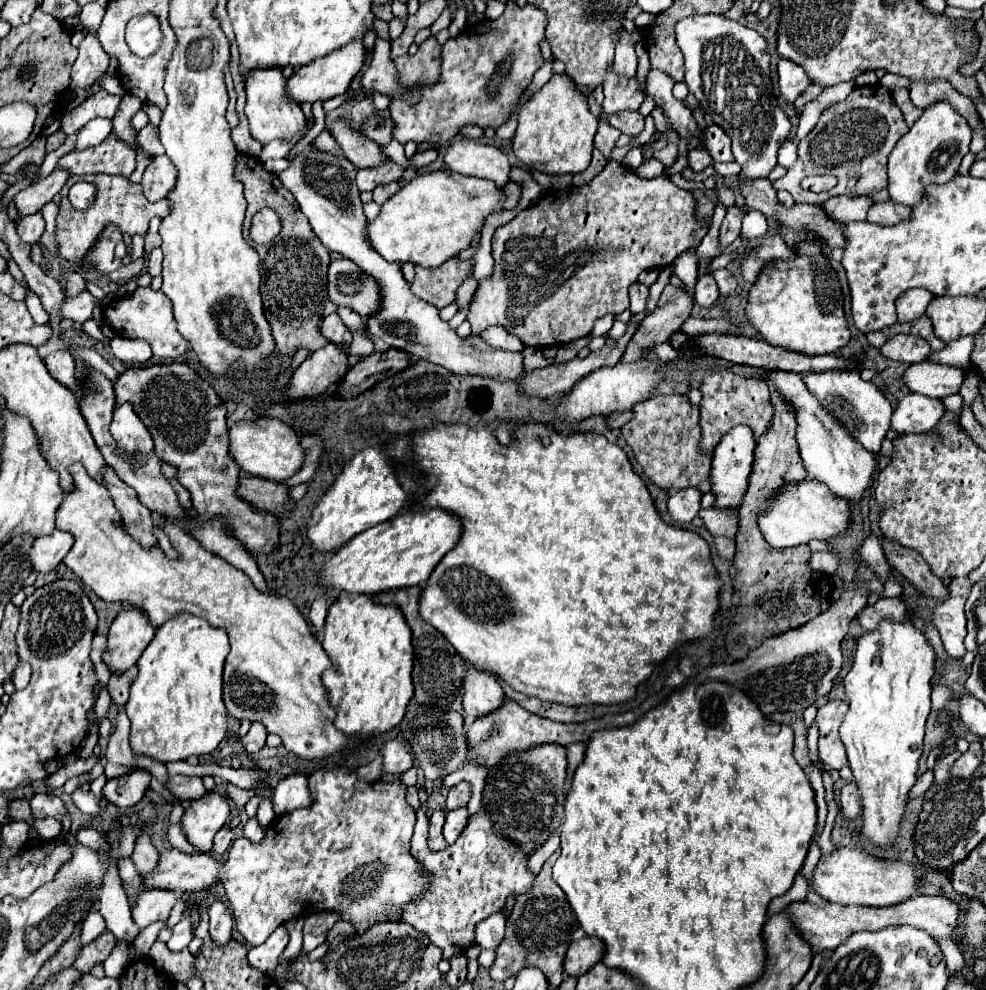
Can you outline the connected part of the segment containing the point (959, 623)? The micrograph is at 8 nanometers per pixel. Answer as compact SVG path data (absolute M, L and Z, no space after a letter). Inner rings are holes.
M950 596L946 602L934 608L934 626L942 636L946 652L954 658L962 658L964 638L966 638L966 616L964 616L964 596Z

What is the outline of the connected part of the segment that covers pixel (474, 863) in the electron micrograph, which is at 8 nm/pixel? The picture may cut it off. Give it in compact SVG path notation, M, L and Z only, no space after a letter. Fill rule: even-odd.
M482 804L482 808L470 816L468 826L458 840L440 852L432 852L428 848L428 830L429 818L420 808L416 810L412 856L426 866L432 878L428 892L406 908L402 920L428 934L432 944L442 948L444 960L452 960L474 944L478 922L500 912L510 896L532 890L536 874L528 870L530 854L526 854L516 842L494 832L494 822L486 804Z

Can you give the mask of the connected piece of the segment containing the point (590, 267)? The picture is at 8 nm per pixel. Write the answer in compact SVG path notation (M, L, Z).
M600 122L594 142L606 158L604 170L590 184L580 188L572 186L568 190L548 192L536 204L522 210L514 220L496 228L492 238L494 272L478 282L478 290L466 318L472 326L472 334L480 334L484 328L498 324L504 326L508 334L518 336L524 346L534 348L584 338L592 332L592 326L600 316L620 314L628 308L628 288L636 282L640 272L670 266L680 252L704 238L710 222L704 226L694 218L696 200L692 194L674 186L668 176L646 180L634 170L616 162L612 158L612 150L618 138L620 130Z

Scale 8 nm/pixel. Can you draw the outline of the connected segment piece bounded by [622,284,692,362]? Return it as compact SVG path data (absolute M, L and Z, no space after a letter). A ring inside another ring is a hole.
M666 286L658 298L656 308L638 324L636 334L628 342L622 362L638 360L654 342L668 340L680 324L690 316L692 296L686 286Z

